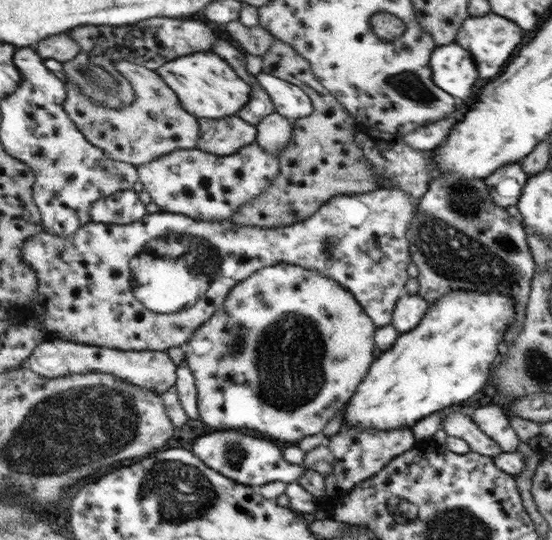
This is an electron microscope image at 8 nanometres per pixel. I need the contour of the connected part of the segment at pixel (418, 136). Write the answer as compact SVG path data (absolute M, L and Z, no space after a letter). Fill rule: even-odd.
M457 109L447 119L434 121L411 133L403 134L403 142L419 151L434 150L445 143L446 137L450 135L450 129L455 123L459 123L463 119L463 113L461 111L463 109Z

